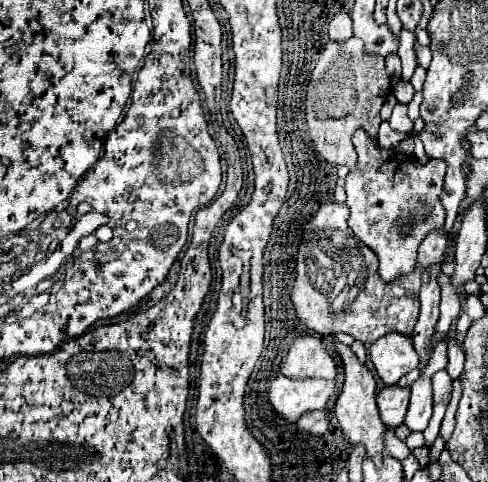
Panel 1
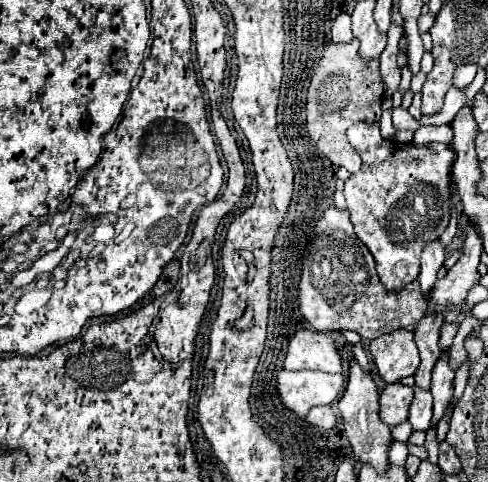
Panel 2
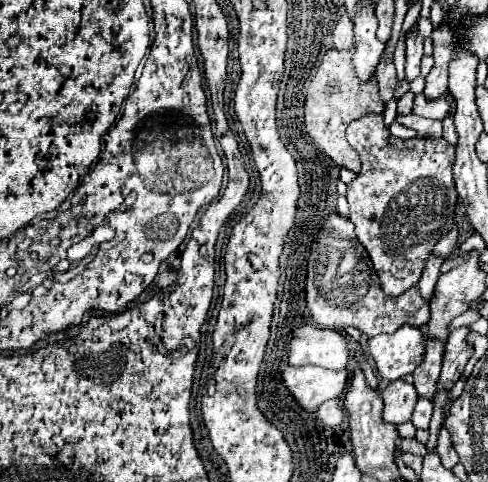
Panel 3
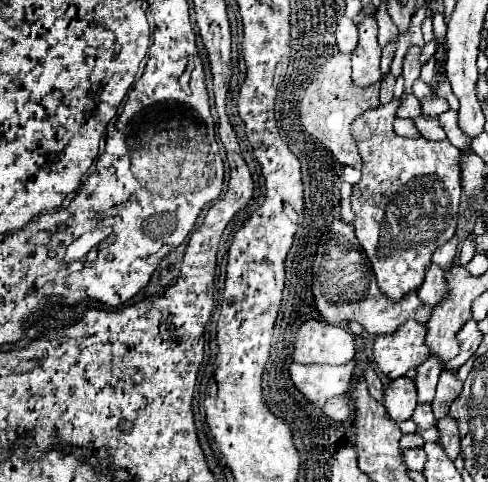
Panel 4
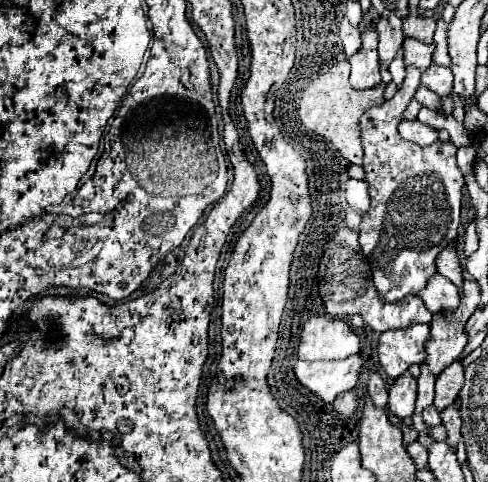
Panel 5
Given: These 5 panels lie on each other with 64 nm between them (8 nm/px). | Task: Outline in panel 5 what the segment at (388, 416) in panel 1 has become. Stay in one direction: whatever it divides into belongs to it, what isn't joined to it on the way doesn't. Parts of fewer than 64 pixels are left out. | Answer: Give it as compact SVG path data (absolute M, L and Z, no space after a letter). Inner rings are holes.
M404 372L402 376L398 376L392 382L388 394L390 394L388 408L394 416L398 418L412 416L414 402L416 402L416 378L410 372Z

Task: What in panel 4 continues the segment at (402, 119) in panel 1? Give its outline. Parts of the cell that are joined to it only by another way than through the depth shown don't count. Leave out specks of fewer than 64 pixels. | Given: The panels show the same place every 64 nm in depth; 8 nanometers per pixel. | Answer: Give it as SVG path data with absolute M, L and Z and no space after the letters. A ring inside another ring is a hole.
M414 118L416 122L416 128L422 132L424 138L428 140L444 140L446 138L446 132L440 128L438 120L434 118Z

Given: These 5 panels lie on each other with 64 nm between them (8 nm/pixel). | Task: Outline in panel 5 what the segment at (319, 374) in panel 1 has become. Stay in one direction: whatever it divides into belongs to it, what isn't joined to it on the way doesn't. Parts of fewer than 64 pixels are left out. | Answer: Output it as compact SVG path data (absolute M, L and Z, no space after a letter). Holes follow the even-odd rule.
M312 316L300 336L300 360L340 360L360 352L360 336L346 320Z

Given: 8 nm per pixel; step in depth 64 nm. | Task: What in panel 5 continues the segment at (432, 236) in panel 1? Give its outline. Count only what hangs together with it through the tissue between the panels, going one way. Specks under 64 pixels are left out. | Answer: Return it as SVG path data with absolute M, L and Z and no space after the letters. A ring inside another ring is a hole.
M434 274L428 280L428 286L420 292L420 298L432 314L444 312L444 308L456 308L456 300L460 300L456 286L442 274Z

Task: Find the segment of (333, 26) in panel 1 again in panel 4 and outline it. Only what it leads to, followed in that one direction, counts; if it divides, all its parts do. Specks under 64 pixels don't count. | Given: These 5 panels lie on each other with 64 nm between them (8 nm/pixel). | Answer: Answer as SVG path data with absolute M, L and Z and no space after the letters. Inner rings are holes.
M342 16L338 21L336 40L338 40L340 52L352 54L356 50L356 44L358 44L358 28L356 28L356 24L350 18Z

